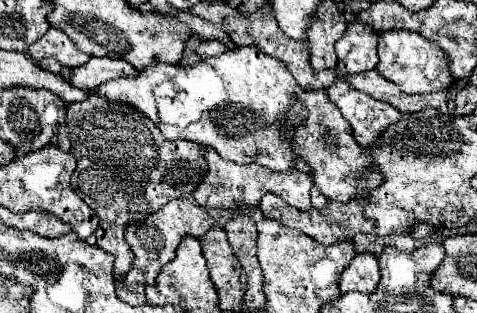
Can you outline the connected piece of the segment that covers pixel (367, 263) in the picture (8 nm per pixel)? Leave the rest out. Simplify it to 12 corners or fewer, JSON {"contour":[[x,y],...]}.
{"contour":[[357,254],[339,280],[341,294],[373,294],[381,272],[371,254]]}

